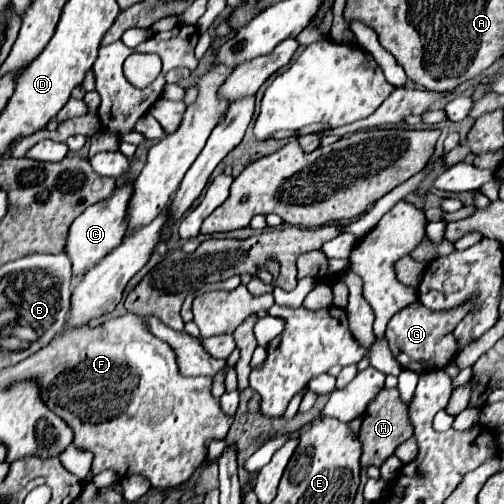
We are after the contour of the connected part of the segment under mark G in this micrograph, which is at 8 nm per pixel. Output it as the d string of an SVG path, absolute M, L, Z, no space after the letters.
M419 301L407 305L399 313L395 313L387 325L385 339L393 357L401 363L403 369L411 369L417 373L437 371L453 359L455 337L453 334L453 309L447 311L431 311L425 309Z

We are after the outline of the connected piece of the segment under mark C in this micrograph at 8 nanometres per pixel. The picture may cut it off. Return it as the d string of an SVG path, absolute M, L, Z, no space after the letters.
M131 185L117 187L117 193L113 197L99 201L97 205L87 207L69 227L69 235L65 241L65 253L75 265L75 277L85 275L89 269L93 269L105 255L109 255L123 239L125 235L125 209L129 201Z

